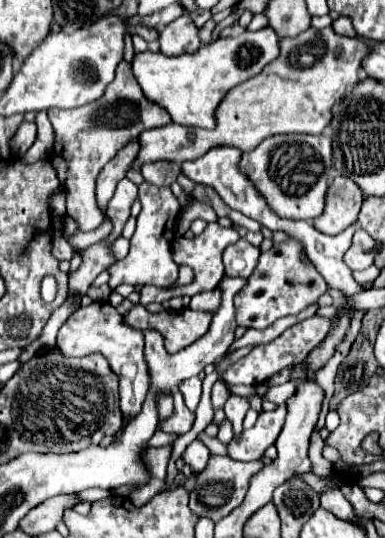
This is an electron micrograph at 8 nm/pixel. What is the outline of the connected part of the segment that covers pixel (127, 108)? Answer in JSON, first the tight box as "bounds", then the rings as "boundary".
{"bounds":[48,60,170,230],"boundary":[[[124,60],[118,64],[116,78],[110,86],[106,86],[102,98],[70,110],[50,110],[48,116],[56,136],[52,166],[58,172],[58,180],[66,194],[66,214],[76,220],[78,230],[96,230],[104,222],[104,216],[98,212],[94,200],[98,172],[116,156],[118,148],[124,148],[130,140],[134,140],[136,134],[144,130],[170,124],[170,116],[166,116],[162,108],[156,108],[156,104],[148,104],[148,100],[142,96],[142,90],[138,88],[138,82],[134,80],[130,64]]]}

